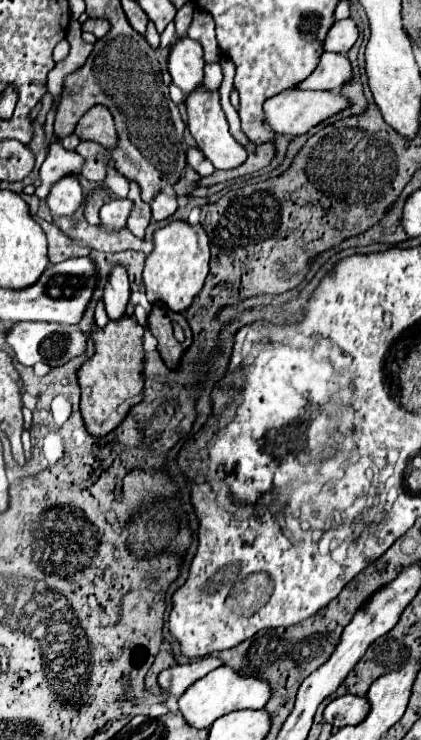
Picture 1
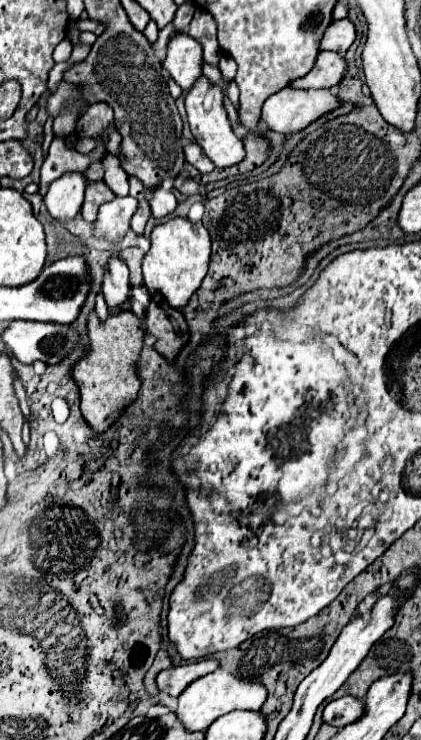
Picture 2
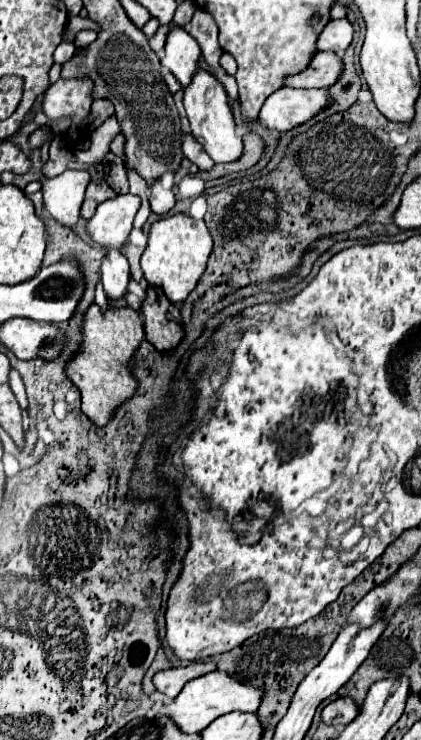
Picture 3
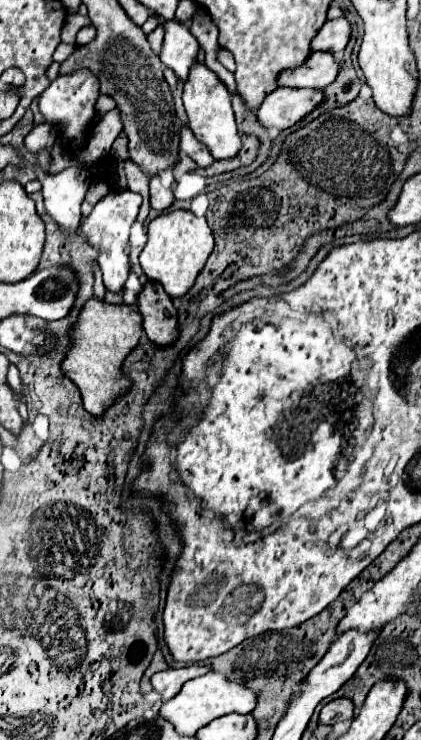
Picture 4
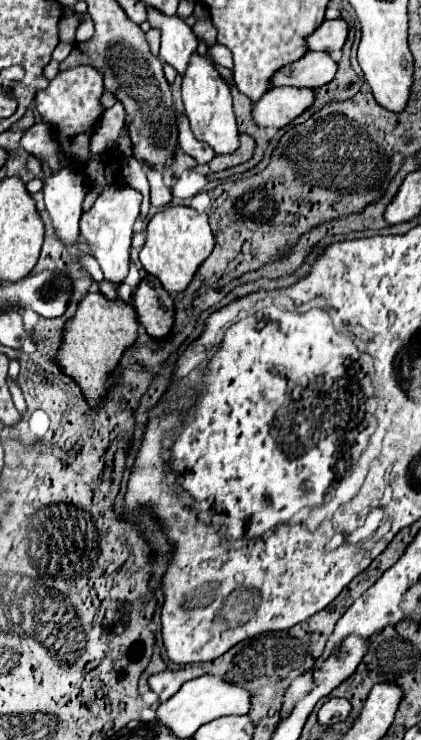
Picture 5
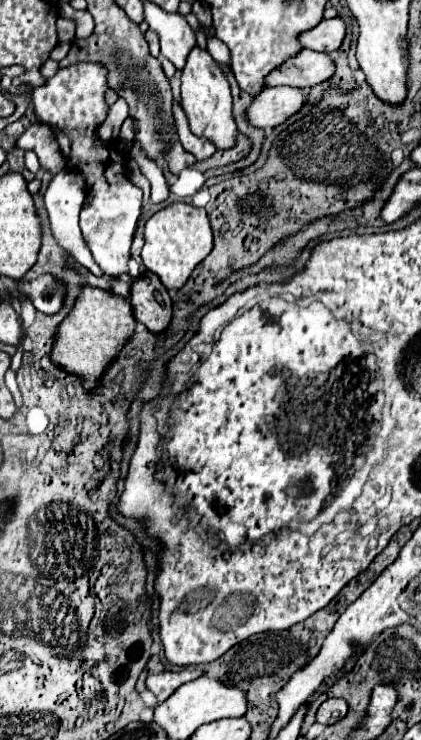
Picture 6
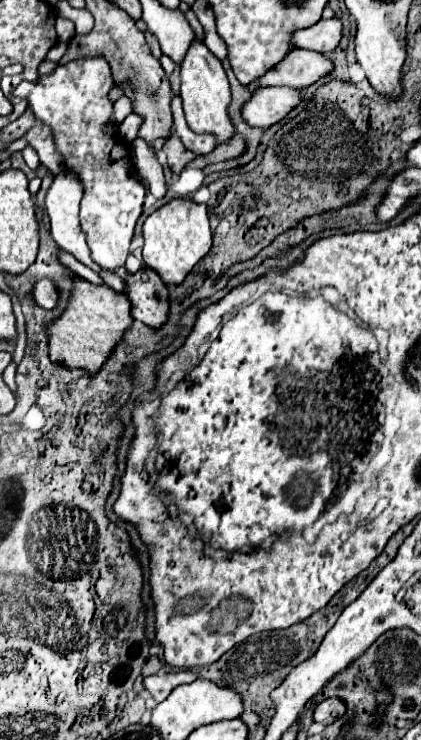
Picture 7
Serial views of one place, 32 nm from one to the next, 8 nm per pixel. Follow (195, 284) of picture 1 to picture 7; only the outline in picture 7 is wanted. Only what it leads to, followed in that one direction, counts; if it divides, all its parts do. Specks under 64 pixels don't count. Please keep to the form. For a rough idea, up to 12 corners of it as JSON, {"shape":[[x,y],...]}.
{"shape":[[172,200],[142,226],[142,258],[178,286],[210,252],[206,206]]}

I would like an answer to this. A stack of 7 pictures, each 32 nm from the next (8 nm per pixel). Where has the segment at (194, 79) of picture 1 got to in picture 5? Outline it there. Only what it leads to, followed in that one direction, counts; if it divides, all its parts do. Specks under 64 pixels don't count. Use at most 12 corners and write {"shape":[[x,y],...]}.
{"shape":[[148,8],[162,30],[160,58],[180,76],[198,48],[192,28],[178,16]]}

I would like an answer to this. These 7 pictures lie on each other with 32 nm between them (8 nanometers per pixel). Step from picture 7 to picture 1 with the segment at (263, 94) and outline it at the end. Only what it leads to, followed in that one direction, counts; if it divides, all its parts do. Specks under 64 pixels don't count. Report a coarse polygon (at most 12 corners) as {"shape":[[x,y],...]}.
{"shape":[[286,90],[264,104],[276,134],[302,136],[346,110],[328,90]]}

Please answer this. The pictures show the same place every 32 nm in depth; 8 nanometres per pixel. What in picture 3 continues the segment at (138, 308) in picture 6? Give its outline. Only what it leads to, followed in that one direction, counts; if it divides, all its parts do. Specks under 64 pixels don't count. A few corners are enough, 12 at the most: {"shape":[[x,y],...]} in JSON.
{"shape":[[160,288],[142,308],[146,338],[158,352],[184,336],[180,310]]}

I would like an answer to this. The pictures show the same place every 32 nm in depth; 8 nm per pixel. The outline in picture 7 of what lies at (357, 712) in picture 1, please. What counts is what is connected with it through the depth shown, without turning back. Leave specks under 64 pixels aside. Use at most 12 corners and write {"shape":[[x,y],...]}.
{"shape":[[326,698],[314,710],[314,720],[332,724],[346,714],[340,698]]}

